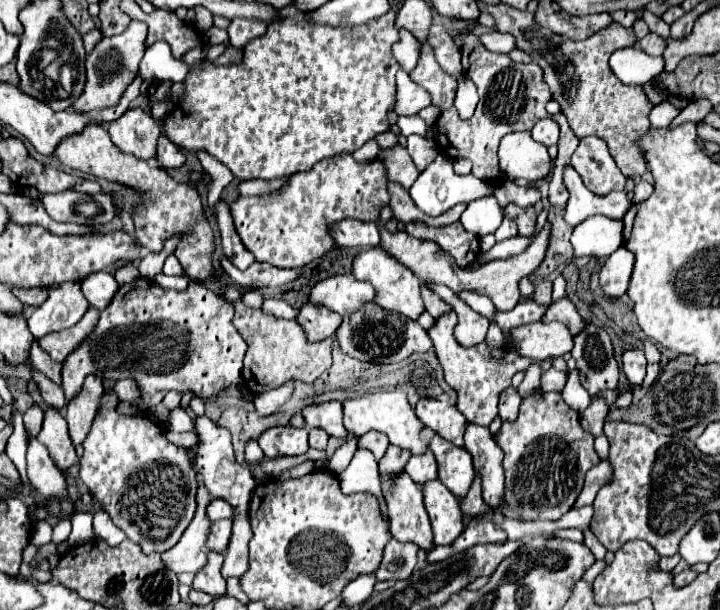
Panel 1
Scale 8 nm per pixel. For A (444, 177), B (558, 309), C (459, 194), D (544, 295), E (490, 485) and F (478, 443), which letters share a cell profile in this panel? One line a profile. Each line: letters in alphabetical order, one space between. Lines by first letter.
A C
B
D
E F

